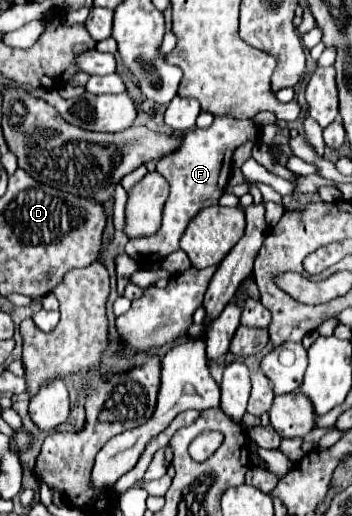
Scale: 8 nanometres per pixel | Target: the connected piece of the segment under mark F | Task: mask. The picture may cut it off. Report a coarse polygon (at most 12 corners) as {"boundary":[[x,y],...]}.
{"boundary":[[228,114],[190,130],[158,160],[170,194],[162,226],[130,240],[138,264],[162,262],[206,206],[218,204],[232,154],[252,132]]}

